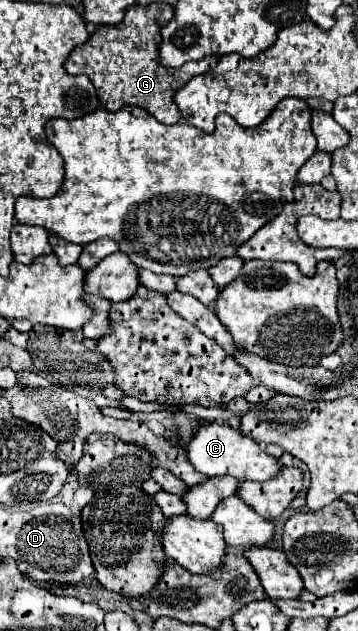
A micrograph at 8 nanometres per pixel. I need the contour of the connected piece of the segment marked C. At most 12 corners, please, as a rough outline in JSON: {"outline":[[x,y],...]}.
{"outline":[[203,423],[185,457],[203,475],[267,481],[279,459],[227,423]]}

